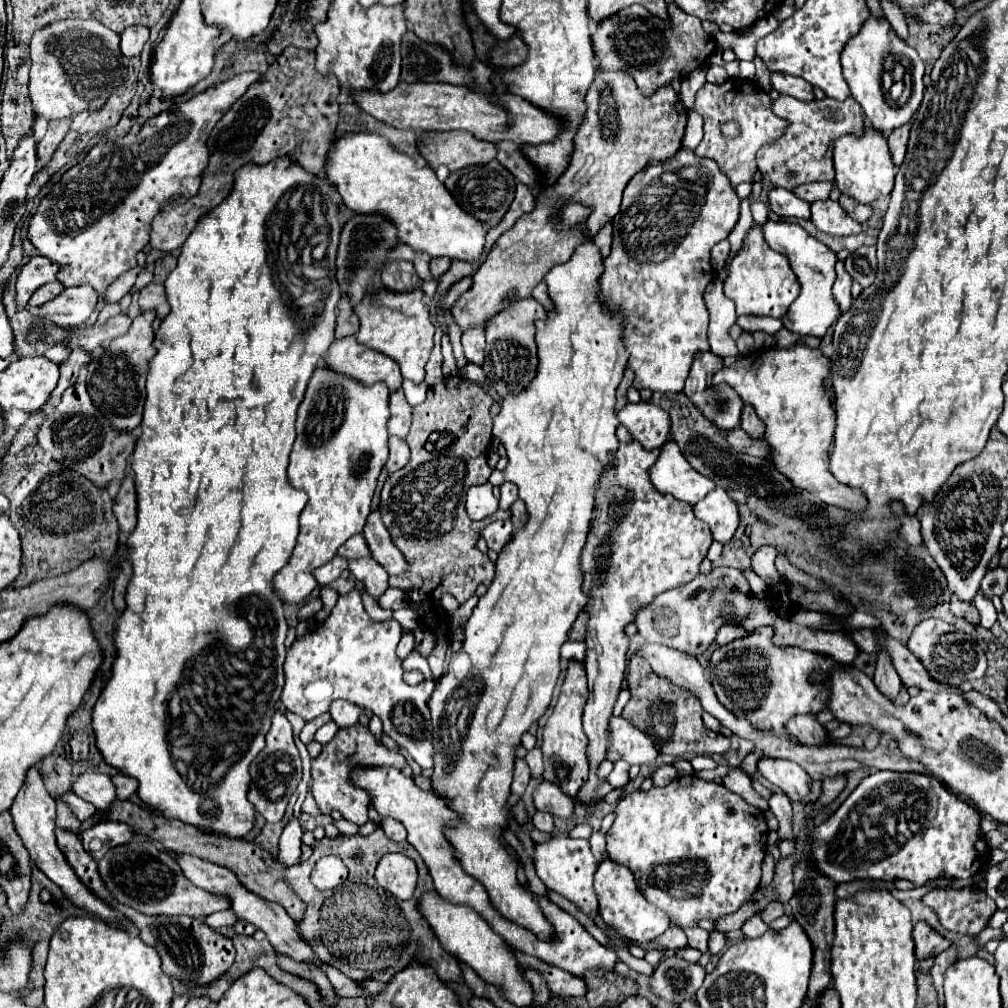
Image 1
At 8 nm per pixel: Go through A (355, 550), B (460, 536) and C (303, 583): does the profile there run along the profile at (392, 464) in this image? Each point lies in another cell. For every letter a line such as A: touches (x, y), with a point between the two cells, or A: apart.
A: apart
B: touches (407, 461)
C: touches (388, 451)

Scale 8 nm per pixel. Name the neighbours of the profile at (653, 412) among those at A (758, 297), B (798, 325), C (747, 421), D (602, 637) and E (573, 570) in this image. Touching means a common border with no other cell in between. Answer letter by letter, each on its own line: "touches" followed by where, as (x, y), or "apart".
A: apart
B: apart
C: apart
D: touches (643, 447)
E: touches (617, 418)

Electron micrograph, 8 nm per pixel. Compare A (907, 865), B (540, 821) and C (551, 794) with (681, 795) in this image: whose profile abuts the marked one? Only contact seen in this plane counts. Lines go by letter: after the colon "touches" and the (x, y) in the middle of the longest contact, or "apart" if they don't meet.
A: touches (738, 908)
B: apart
C: apart

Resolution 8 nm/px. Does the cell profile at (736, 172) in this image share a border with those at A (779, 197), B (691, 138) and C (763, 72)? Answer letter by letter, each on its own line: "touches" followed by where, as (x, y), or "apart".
A: apart
B: touches (703, 126)
C: touches (759, 86)

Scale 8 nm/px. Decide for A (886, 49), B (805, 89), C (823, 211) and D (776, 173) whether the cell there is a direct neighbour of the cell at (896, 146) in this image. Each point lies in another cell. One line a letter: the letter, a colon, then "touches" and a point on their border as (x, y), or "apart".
A: touches (900, 126)
B: apart
C: apart
D: apart

